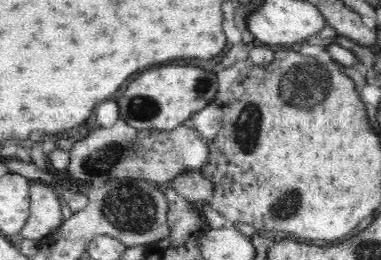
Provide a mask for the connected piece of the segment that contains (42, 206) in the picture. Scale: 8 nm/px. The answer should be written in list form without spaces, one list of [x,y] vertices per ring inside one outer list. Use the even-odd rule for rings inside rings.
[[[31,182],[28,187],[29,217],[20,233],[23,239],[41,241],[63,223],[61,201],[51,186]]]

